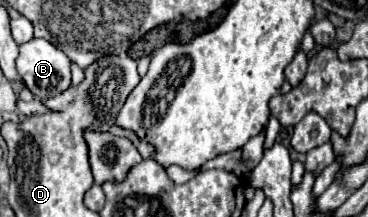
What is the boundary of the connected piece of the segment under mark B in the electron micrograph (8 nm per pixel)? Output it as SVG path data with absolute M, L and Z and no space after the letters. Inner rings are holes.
M32 38L20 46L18 74L26 88L40 100L58 96L70 88L70 58L48 40Z

